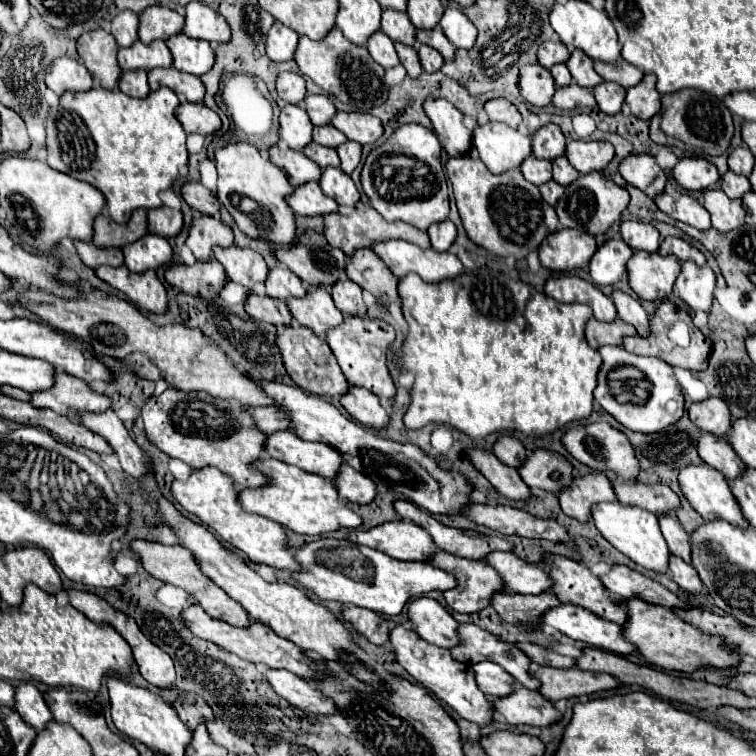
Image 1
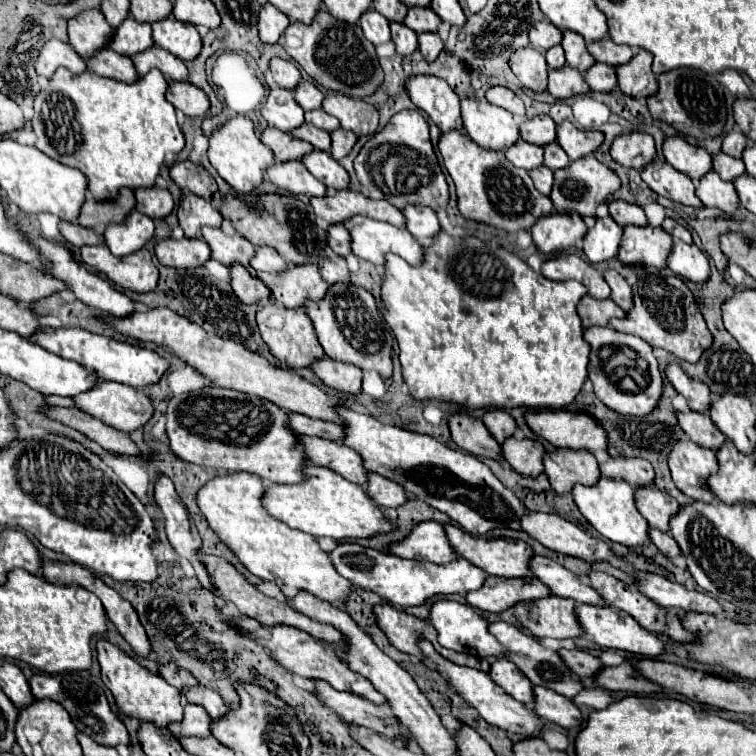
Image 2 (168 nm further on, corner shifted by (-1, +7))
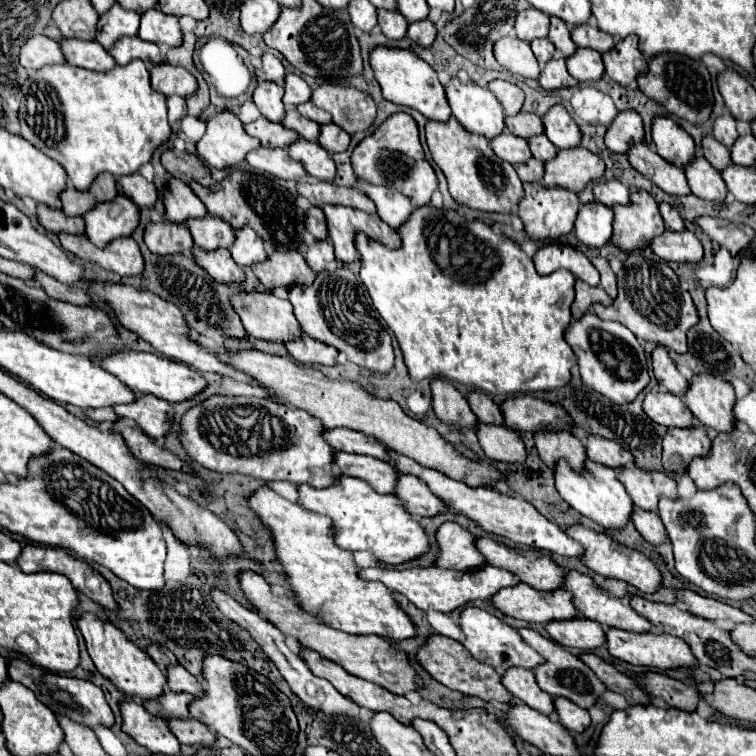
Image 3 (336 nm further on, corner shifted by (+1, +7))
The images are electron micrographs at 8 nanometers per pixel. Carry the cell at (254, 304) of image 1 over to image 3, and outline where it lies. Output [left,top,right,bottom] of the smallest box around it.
[195,250,245,284]

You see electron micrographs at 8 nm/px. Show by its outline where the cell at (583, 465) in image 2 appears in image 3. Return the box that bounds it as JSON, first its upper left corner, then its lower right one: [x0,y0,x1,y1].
[535,430,585,472]

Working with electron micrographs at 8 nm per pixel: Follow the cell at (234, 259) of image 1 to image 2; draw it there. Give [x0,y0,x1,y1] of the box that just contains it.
[201,226,255,268]

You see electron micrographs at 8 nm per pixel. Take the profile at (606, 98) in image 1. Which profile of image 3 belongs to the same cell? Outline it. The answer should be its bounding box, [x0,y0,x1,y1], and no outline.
[567,48,605,82]

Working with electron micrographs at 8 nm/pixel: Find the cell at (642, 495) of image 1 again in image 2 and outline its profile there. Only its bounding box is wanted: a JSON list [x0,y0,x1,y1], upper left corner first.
[599,456,655,488]

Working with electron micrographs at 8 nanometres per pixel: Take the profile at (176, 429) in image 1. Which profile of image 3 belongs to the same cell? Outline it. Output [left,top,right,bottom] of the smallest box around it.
[179,396,337,488]

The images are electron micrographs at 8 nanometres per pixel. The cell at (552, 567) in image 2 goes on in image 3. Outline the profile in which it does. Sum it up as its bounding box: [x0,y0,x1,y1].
[563,570,651,632]

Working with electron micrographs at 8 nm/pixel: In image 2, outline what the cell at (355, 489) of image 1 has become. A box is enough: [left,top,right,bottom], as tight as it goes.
[367,474,409,508]

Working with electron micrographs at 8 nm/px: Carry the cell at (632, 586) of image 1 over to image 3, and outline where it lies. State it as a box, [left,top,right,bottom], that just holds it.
[675,590,753,624]

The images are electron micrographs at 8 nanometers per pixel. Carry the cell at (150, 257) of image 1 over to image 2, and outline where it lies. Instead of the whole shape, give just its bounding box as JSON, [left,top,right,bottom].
[103,210,153,256]

